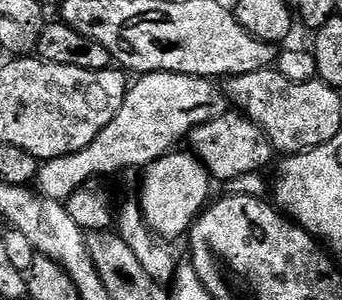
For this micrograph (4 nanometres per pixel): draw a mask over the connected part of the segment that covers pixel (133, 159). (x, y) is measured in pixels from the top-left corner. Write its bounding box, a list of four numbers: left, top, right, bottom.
[34,72,230,203]

